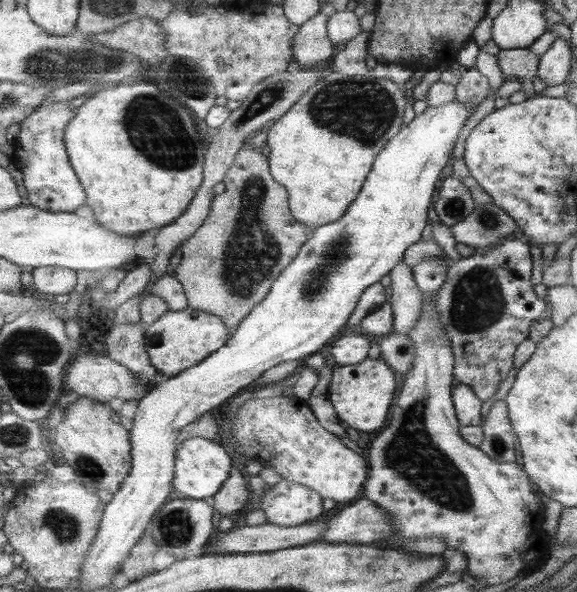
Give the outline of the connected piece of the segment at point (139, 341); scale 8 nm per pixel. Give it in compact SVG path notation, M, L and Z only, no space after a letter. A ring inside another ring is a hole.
M144 323L116 324L108 338L108 352L110 357L128 366L143 382L152 383L160 371L148 352L147 330Z

